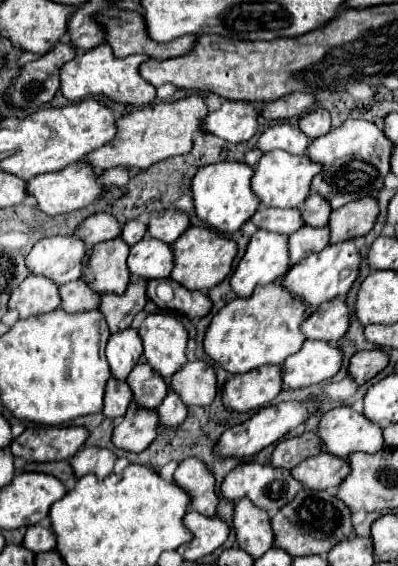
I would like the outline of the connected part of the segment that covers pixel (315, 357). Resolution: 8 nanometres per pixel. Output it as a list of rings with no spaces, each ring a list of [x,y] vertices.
[[[307,339],[303,347],[281,365],[283,385],[299,389],[331,379],[341,369],[341,355],[339,347],[331,343]]]

